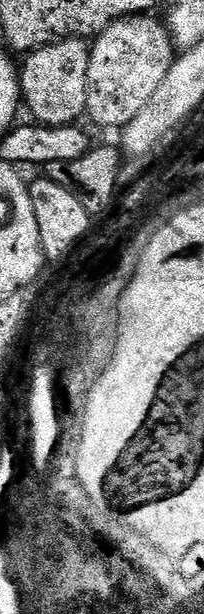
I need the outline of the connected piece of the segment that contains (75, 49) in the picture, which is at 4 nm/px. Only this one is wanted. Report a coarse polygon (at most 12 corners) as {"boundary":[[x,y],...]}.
{"boundary":[[57,38],[19,65],[23,107],[37,124],[88,111],[84,38]]}

